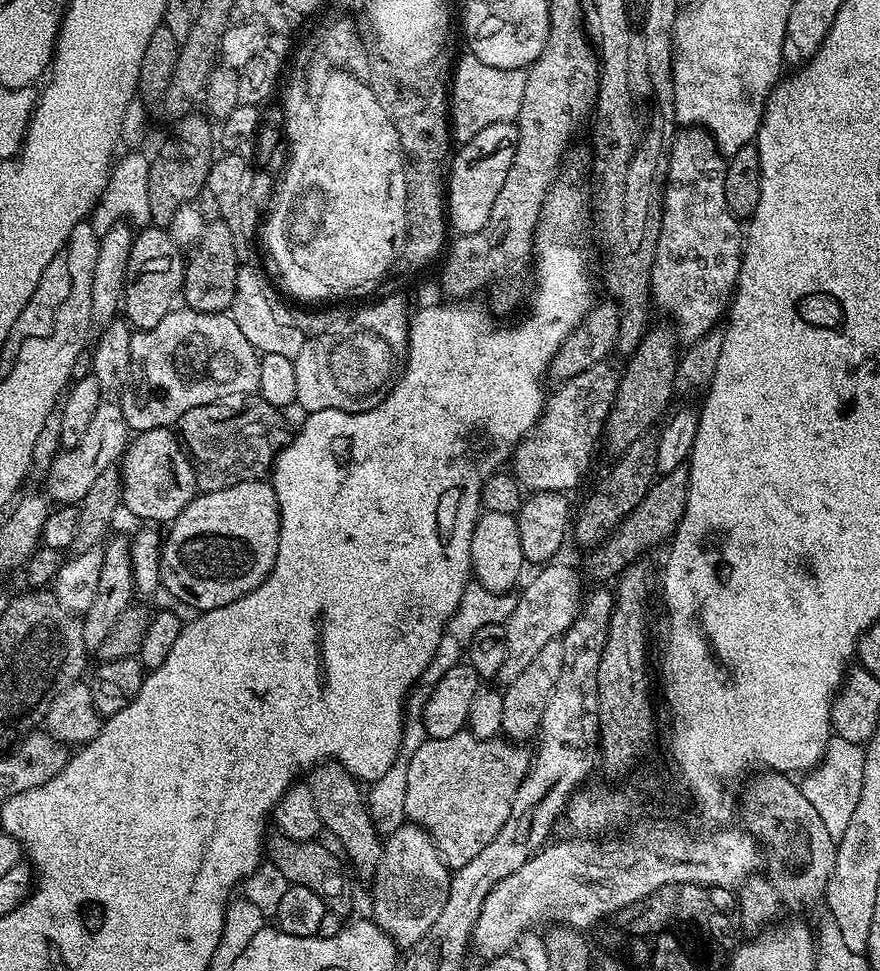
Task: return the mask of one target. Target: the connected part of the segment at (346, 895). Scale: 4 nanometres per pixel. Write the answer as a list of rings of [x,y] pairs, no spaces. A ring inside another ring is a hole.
[[[279,834],[273,836],[273,840],[271,837],[267,841],[266,856],[274,867],[285,875],[289,885],[297,884],[306,886],[306,890],[314,890],[314,894],[318,894],[318,898],[324,900],[327,911],[338,914],[341,918],[351,917],[353,915],[351,914],[352,884],[348,881],[350,872],[345,861],[335,851],[328,849],[319,839],[291,840]]]

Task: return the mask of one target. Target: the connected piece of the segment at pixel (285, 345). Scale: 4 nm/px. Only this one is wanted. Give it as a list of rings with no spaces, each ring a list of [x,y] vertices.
[[[244,262],[236,269],[236,289],[230,309],[231,318],[234,322],[238,322],[238,330],[242,330],[246,342],[250,342],[250,346],[254,346],[257,352],[261,354],[282,354],[284,357],[295,361],[298,350],[302,350],[306,337],[297,327],[292,327],[292,324],[289,323],[288,313],[284,312],[283,309],[285,301],[282,299],[277,285],[275,283],[272,285],[268,281],[267,274],[262,269],[255,268],[254,265],[255,263],[252,262]]]

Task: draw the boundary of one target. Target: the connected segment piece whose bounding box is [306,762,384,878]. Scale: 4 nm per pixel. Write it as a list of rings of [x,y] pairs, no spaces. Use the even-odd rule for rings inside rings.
[[[325,762],[316,765],[307,773],[306,783],[310,794],[314,794],[314,807],[318,809],[323,831],[335,837],[337,845],[342,850],[344,847],[343,855],[351,871],[355,875],[357,872],[360,876],[368,876],[367,878],[375,877],[384,846],[381,833],[377,831],[376,824],[371,818],[365,793],[363,791],[360,793],[361,781],[350,775],[339,762]]]

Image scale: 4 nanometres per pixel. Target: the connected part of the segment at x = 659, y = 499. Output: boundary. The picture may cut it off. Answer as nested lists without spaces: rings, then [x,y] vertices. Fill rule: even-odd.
[[[685,463],[678,466],[678,470],[663,473],[652,485],[646,498],[642,498],[642,502],[638,502],[631,514],[618,523],[614,533],[585,555],[586,568],[592,577],[611,581],[619,576],[626,566],[641,559],[646,554],[644,552],[660,544],[665,545],[672,538],[686,510],[690,472],[689,465]]]

